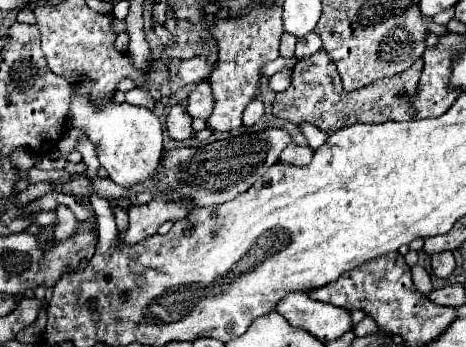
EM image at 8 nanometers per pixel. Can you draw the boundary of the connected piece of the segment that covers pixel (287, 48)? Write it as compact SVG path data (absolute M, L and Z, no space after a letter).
M283 34L281 36L281 58L293 58L295 56L295 44L297 44L295 36Z

